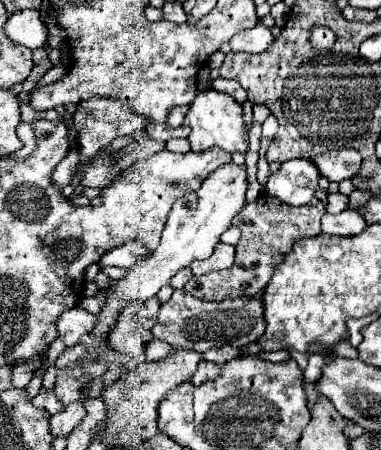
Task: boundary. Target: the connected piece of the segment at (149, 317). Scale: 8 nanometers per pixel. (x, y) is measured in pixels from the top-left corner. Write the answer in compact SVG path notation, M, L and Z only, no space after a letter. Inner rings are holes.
M153 297L143 303L133 303L121 311L121 317L117 319L117 325L111 331L109 345L113 351L125 353L131 359L125 363L125 367L137 367L143 361L143 347L145 337L151 339L151 325L155 323L155 311L157 311L159 299ZM149 307L153 311L149 311Z

